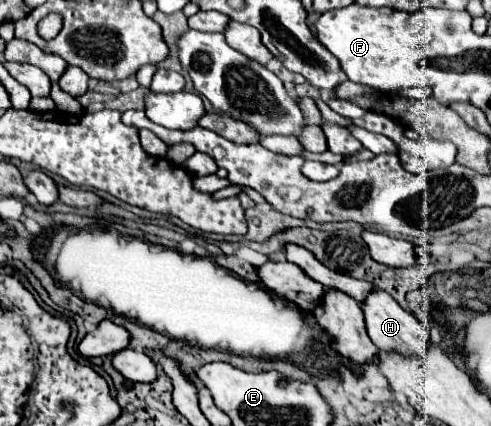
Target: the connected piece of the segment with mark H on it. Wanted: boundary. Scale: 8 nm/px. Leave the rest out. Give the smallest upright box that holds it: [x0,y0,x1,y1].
[361,290,429,358]

